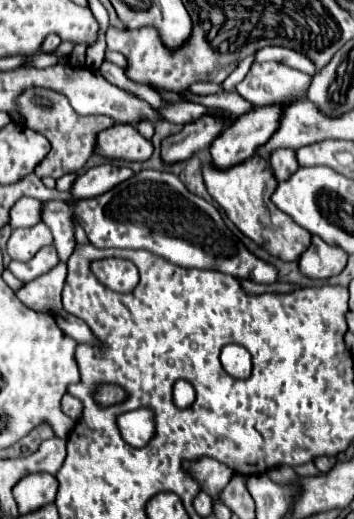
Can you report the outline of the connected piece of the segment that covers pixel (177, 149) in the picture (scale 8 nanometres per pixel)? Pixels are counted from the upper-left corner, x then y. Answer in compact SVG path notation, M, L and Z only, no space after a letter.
M211 115L201 117L203 127L195 129L195 121L185 125L179 133L169 135L161 143L161 159L167 165L173 165L177 161L185 161L187 157L199 155L203 149L209 149L213 139L221 133L223 121Z

